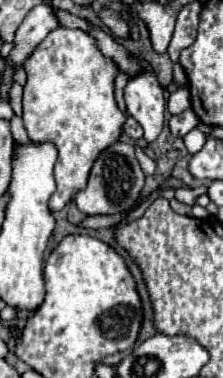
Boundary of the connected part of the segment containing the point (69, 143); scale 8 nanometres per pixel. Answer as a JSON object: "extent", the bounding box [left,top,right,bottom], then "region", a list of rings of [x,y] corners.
{"extent":[24,27,126,211],"region":[[[58,27],[54,29],[26,59],[24,71],[28,75],[24,87],[24,125],[32,141],[54,141],[58,147],[56,161],[56,193],[50,197],[50,211],[60,211],[82,187],[86,187],[88,173],[98,159],[98,155],[116,143],[124,133],[126,113],[120,111],[114,97],[114,81],[118,75],[118,65],[112,59],[106,59],[94,43],[94,35],[82,29]]]}

